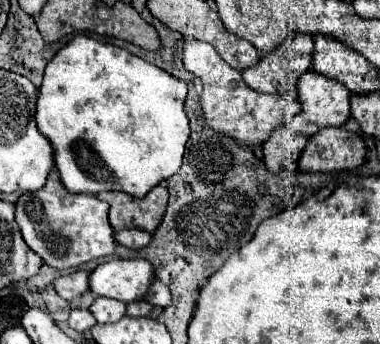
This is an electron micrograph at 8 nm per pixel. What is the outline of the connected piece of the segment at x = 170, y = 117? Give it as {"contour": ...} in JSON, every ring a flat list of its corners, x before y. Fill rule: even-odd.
{"contour":[[75,35,45,67,35,121,55,149,55,167,67,191,93,195,99,191,123,191,133,197,145,197,151,187,181,169,181,159,189,139,185,97,187,83,157,65,151,65,111,43,87,35]]}

